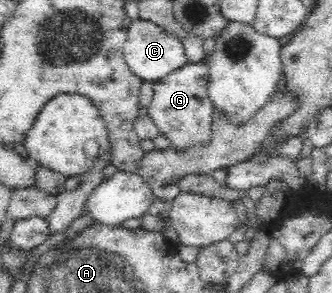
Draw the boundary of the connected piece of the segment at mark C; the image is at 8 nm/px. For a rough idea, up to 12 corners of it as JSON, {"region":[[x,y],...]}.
{"region":[[132,21],[122,50],[142,82],[187,64],[182,42],[155,23]]}

